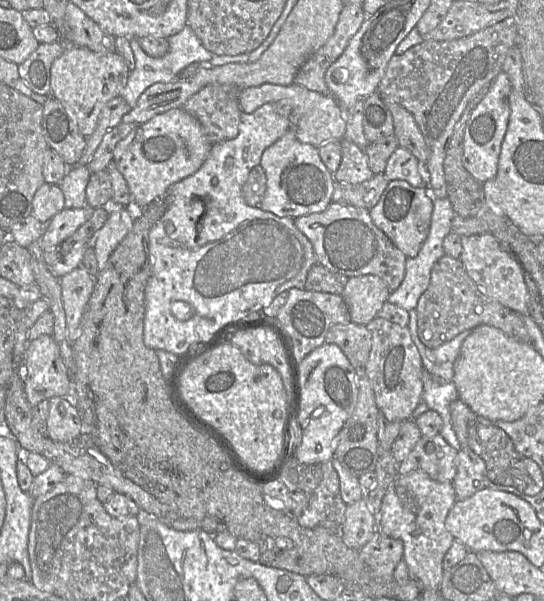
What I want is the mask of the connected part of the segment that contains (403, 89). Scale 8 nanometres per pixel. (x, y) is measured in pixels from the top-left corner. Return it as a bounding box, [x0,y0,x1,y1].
[377,16,516,198]

